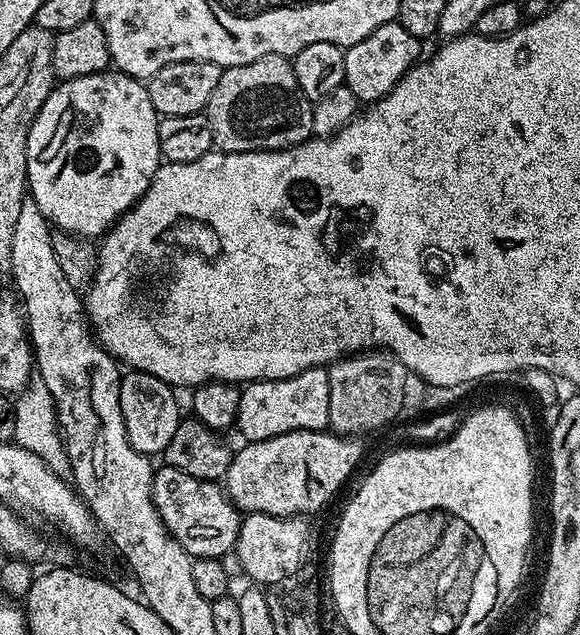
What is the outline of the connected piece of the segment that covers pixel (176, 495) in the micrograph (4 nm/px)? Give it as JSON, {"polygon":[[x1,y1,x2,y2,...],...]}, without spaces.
{"polygon":[[161,465,153,472,153,500,163,525,194,559,220,559,237,546,243,518,220,482,191,477,179,469]]}

